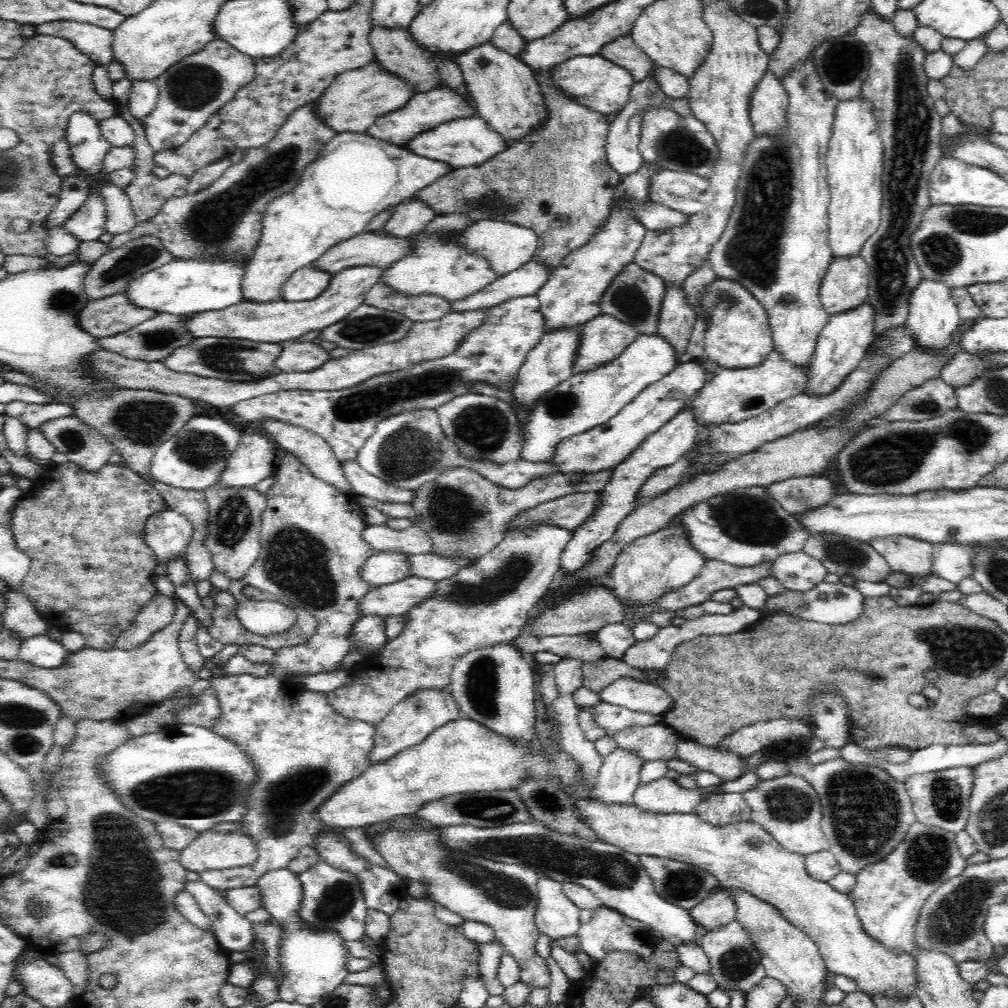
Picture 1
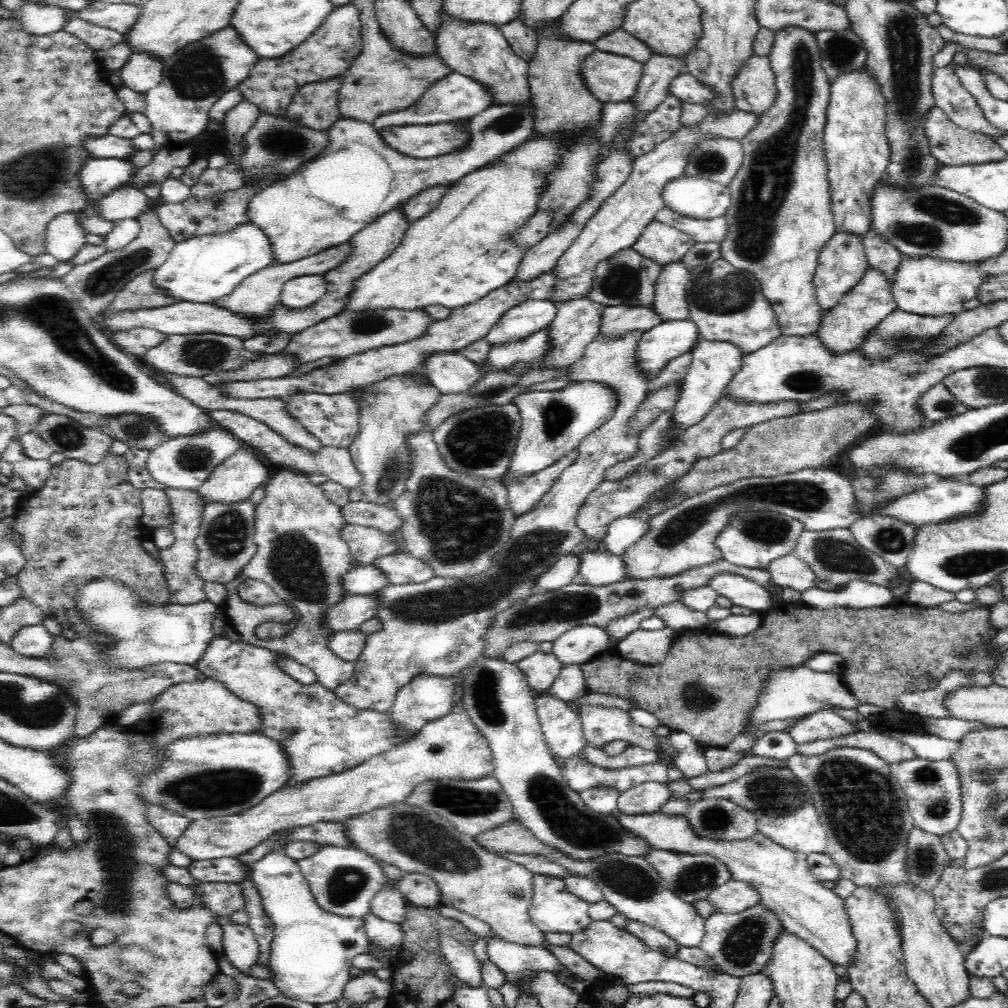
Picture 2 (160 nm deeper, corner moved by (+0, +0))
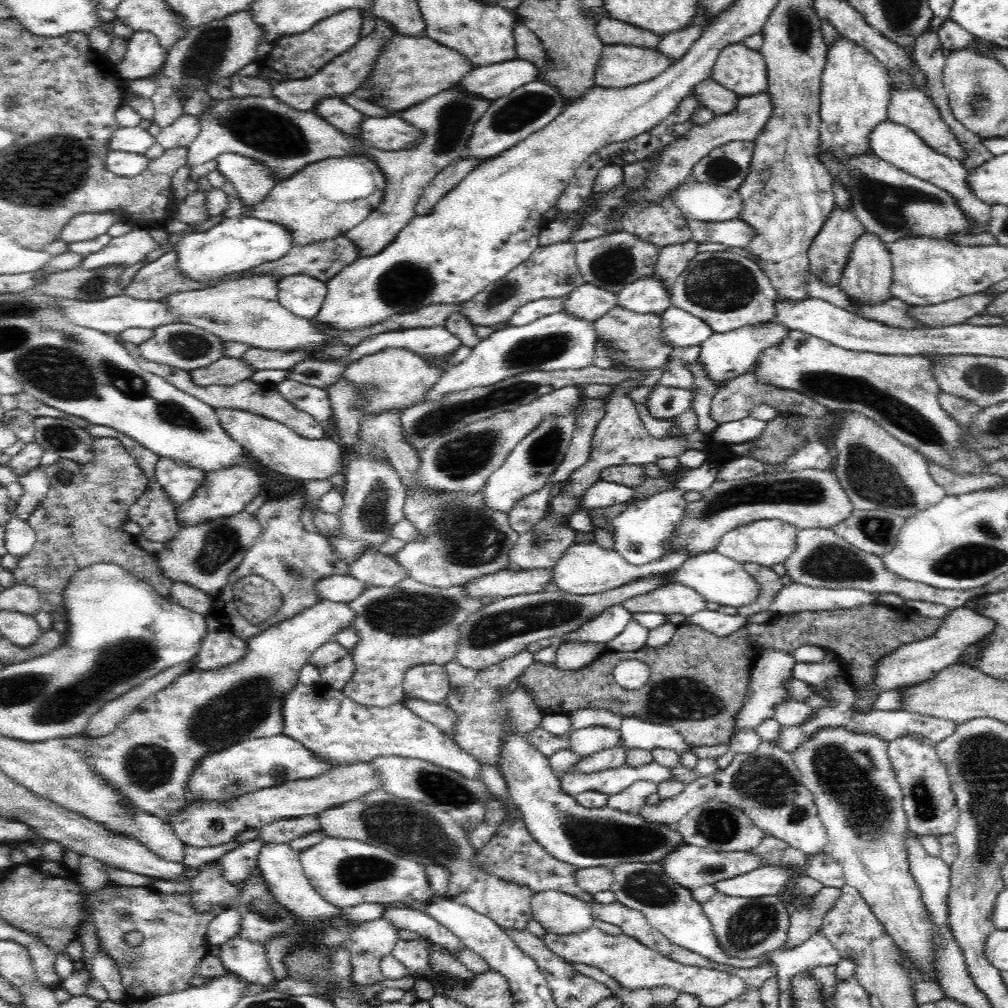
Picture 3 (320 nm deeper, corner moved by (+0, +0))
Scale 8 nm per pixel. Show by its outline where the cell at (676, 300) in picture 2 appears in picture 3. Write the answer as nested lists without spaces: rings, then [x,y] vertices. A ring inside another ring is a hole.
[[[692,240],[680,244],[669,244],[659,249],[659,259],[655,266],[656,273],[664,279],[672,300],[672,287],[680,273],[698,253],[699,244]]]

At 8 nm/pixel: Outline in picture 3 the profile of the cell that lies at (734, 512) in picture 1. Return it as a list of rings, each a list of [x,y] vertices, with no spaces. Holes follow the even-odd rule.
[[[755,520],[750,524],[733,528],[722,536],[715,551],[740,563],[756,563],[765,567],[783,563],[796,550],[796,534],[799,529],[783,520]]]

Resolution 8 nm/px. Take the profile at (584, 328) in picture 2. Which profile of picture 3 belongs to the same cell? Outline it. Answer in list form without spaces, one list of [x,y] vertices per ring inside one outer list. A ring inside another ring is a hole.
[[[584,283],[566,296],[565,312],[598,322],[606,312],[618,305],[619,294],[592,283]]]

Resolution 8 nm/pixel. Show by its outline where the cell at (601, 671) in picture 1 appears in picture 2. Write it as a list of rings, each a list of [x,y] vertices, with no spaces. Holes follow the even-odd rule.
[[[781,601],[762,615],[760,626],[754,632],[744,636],[720,634],[708,628],[683,629],[673,638],[661,663],[642,664],[626,660],[616,651],[604,651],[581,667],[589,691],[625,698],[657,716],[663,731],[687,732],[700,746],[709,749],[728,746],[744,728],[772,669],[797,667],[813,654],[830,652],[842,656],[842,680],[859,702],[882,708],[882,714],[876,720],[878,725],[886,725],[893,731],[920,731],[922,728],[919,728],[915,716],[902,712],[895,705],[897,696],[908,691],[933,689],[952,669],[992,674],[1006,646],[1000,650],[991,648],[991,640],[999,636],[999,631],[991,627],[990,613],[991,609],[984,605],[966,612],[946,612],[938,607],[920,607],[910,603],[872,608],[810,608]]]

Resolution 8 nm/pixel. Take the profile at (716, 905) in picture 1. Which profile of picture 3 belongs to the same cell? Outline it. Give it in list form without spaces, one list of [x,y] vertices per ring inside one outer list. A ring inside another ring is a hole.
[[[764,865],[752,872],[721,880],[714,885],[716,890],[730,896],[772,896],[782,891],[792,874],[794,874],[792,868]]]

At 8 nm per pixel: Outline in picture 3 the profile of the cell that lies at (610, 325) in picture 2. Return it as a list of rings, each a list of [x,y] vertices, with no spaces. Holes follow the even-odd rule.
[[[654,272],[638,277],[636,281],[630,281],[619,293],[617,306],[641,314],[648,312],[664,314],[673,303],[671,294],[664,287],[664,279]]]

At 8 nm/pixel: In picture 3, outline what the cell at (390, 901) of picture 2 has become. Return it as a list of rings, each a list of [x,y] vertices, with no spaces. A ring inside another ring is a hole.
[[[389,906],[383,918],[400,930],[416,932],[423,938],[430,939],[433,943],[446,947],[448,952],[453,953],[466,947],[462,940],[452,934],[444,925],[415,909],[391,908]]]

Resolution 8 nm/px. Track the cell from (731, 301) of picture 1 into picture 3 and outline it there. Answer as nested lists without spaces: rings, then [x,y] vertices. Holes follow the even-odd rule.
[[[728,250],[697,253],[680,273],[672,287],[673,306],[704,320],[718,334],[736,331],[742,326],[776,322],[776,300],[778,300],[777,291],[758,263]]]

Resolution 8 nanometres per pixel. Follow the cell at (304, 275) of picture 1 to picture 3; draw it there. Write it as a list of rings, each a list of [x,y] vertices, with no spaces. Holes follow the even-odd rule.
[[[294,275],[279,280],[279,305],[302,319],[314,319],[326,294],[327,283],[312,276]]]

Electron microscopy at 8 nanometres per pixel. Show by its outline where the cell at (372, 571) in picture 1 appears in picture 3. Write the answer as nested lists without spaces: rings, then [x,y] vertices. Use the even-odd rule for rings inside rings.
[[[334,574],[316,581],[313,589],[317,592],[317,598],[320,601],[349,603],[356,600],[366,587],[368,584],[350,575]]]

